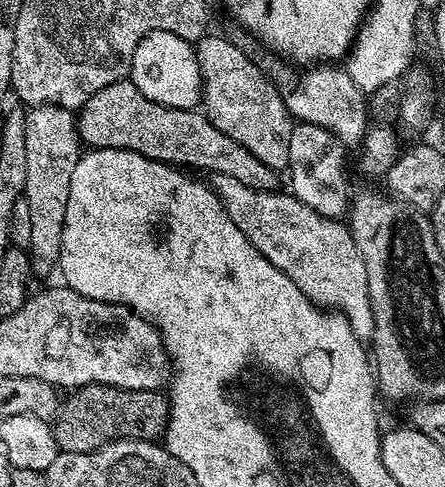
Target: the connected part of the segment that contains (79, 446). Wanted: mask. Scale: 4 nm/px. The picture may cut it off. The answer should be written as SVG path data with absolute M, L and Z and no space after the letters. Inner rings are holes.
M84 385L64 398L52 422L58 450L62 453L90 453L115 441L152 441L164 438L169 422L169 398L155 389L131 391L110 385Z

